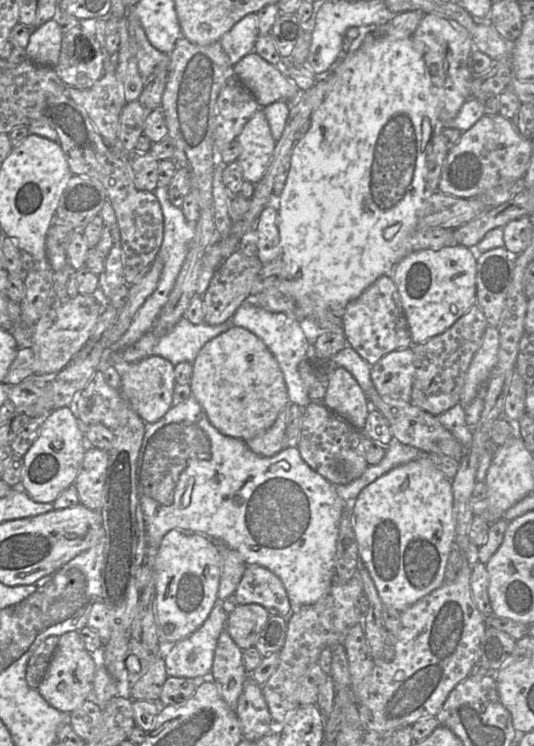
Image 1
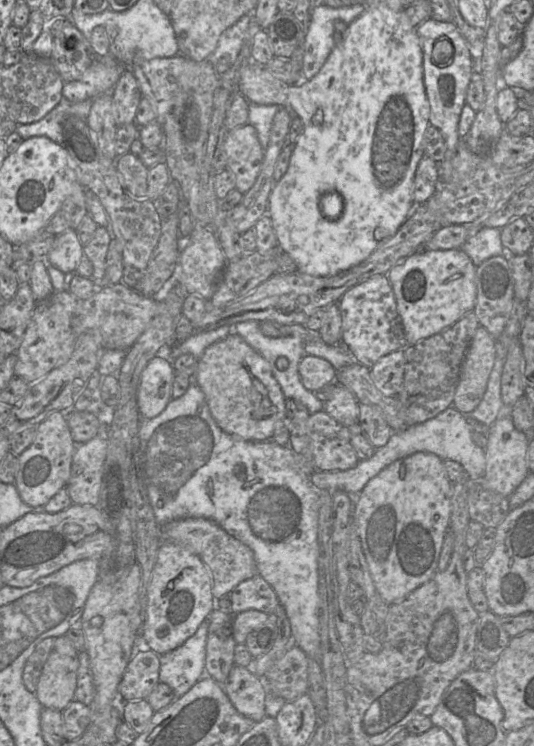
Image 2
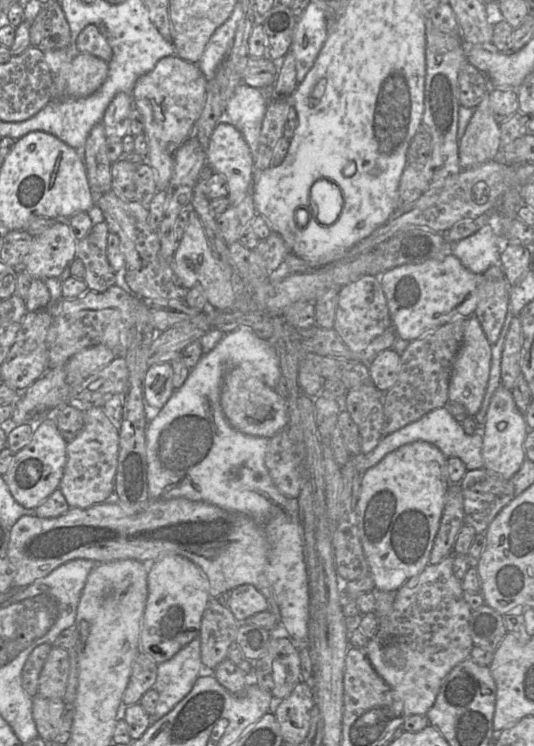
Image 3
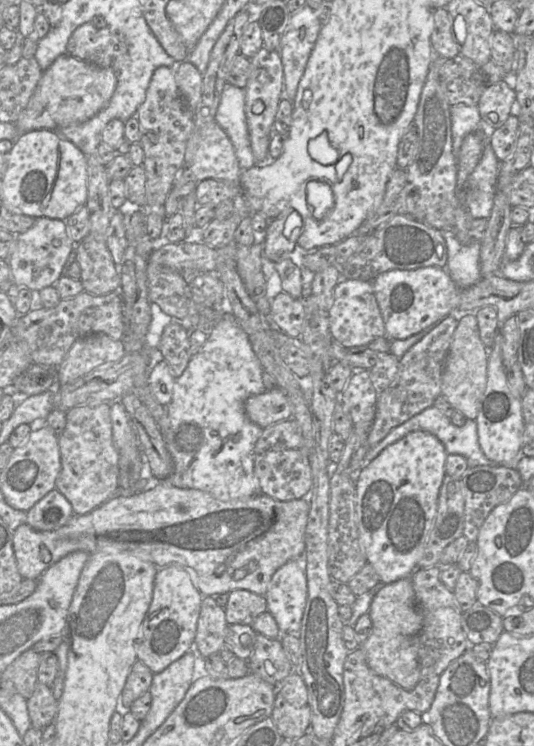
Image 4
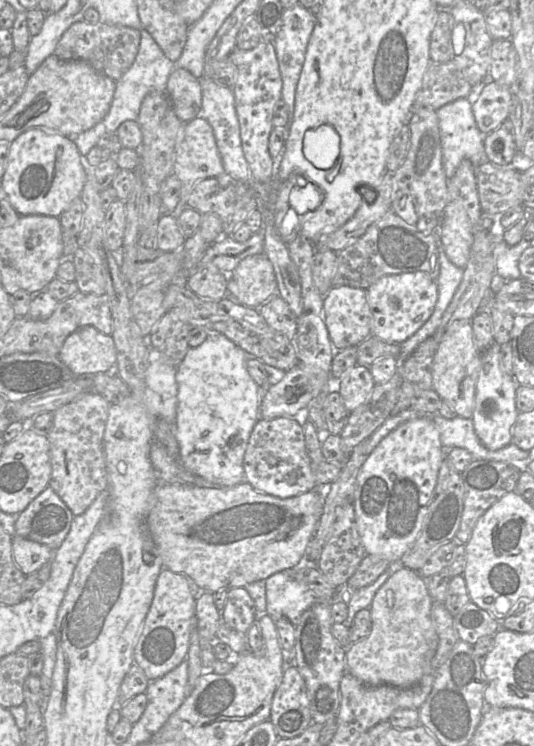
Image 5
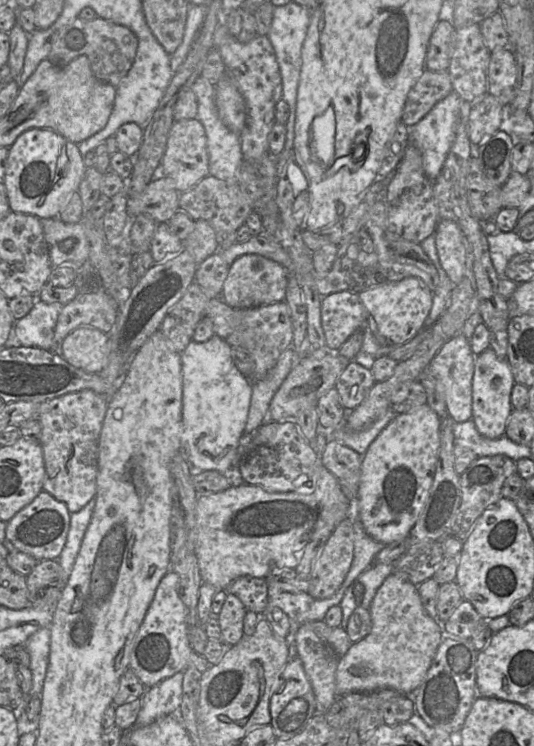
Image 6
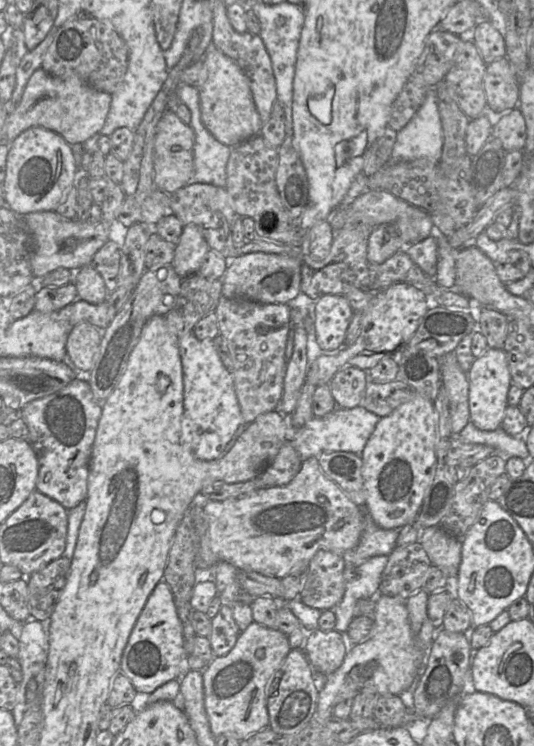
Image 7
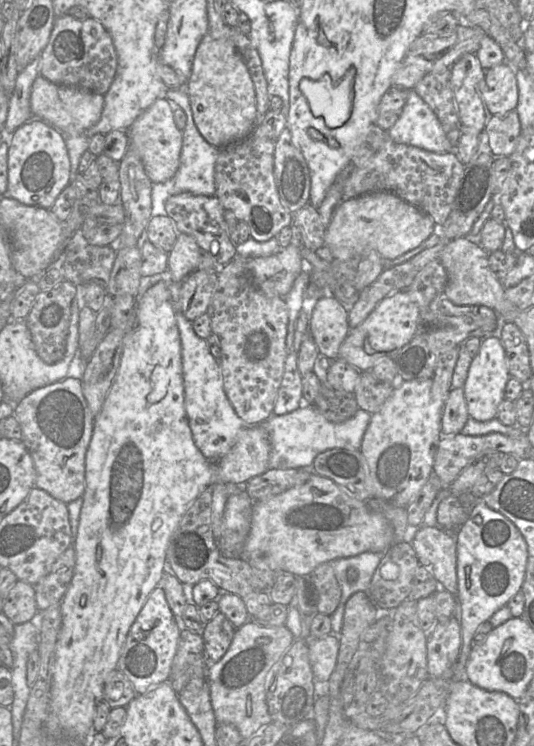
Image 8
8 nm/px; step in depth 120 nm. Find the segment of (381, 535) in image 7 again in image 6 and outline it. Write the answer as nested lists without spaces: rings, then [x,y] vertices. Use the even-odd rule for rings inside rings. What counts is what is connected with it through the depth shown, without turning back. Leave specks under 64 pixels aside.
[[[358,498],[350,500],[347,517],[353,524],[354,556],[349,572],[338,589],[340,592],[345,592],[349,585],[374,563],[375,556],[385,546],[366,533],[359,517]]]

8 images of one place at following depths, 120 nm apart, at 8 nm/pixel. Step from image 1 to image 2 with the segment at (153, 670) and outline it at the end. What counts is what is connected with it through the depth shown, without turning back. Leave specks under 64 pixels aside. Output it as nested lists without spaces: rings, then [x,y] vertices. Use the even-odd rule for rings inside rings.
[[[150,650],[135,652],[118,686],[125,701],[146,699],[159,681],[160,656]]]

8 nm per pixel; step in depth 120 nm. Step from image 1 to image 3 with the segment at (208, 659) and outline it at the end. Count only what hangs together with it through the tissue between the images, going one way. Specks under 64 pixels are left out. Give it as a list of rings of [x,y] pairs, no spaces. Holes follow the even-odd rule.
[[[199,636],[184,646],[171,659],[158,664],[157,679],[153,689],[158,692],[159,700],[154,714],[150,715],[151,723],[169,713],[190,693],[199,678],[199,671],[202,664]]]

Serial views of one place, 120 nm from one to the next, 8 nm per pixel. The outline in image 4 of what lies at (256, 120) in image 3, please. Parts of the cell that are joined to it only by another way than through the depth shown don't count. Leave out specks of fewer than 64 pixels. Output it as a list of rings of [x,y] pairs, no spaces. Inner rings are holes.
[[[226,84],[215,114],[215,121],[231,140],[242,170],[256,162],[252,153],[245,114],[245,89]]]

